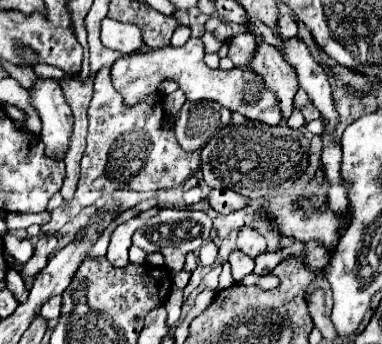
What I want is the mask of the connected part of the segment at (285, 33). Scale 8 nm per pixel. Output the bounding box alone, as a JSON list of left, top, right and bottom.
[278,16,298,40]

